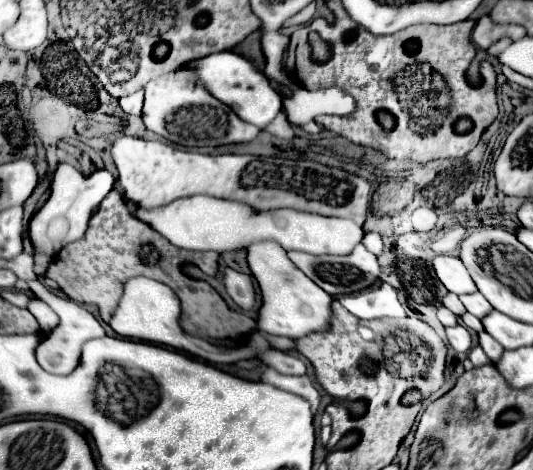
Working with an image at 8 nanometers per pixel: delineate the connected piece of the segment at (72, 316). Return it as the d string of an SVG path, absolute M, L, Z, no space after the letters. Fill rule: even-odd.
M39 279L28 281L30 289L35 293L35 296L39 299L43 299L61 319L61 323L49 333L49 337L45 341L41 341L41 345L37 347L37 361L39 365L49 371L49 373L57 373L57 375L67 375L75 369L75 365L79 363L79 357L81 357L81 345L89 339L95 339L95 337L103 337L105 335L105 329L103 325L99 323L99 319L95 319L93 313L89 313L83 305L67 299L67 297L59 297L55 293L51 293L45 285L43 285Z

